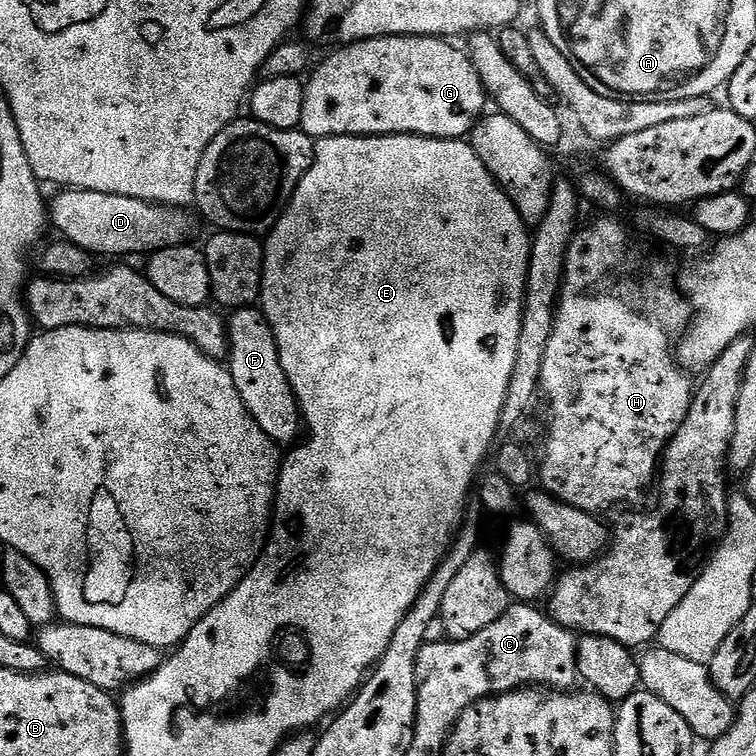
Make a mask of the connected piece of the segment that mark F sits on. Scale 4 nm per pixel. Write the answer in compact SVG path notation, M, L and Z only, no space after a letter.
M259 307L238 308L226 320L226 367L252 421L265 432L273 445L297 443L302 432L300 407L280 365L274 330Z

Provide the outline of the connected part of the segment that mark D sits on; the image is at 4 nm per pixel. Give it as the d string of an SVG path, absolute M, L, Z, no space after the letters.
M64 190L50 200L50 224L61 232L65 241L73 244L83 252L97 256L136 256L139 252L153 254L162 248L183 245L189 238L188 220L183 211L172 206L153 204L150 200L137 200L134 196L114 196L105 192L82 192Z

